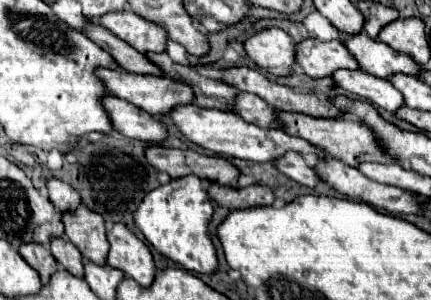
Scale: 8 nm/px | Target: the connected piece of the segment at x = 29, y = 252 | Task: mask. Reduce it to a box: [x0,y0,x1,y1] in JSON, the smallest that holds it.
[20,243,58,283]

